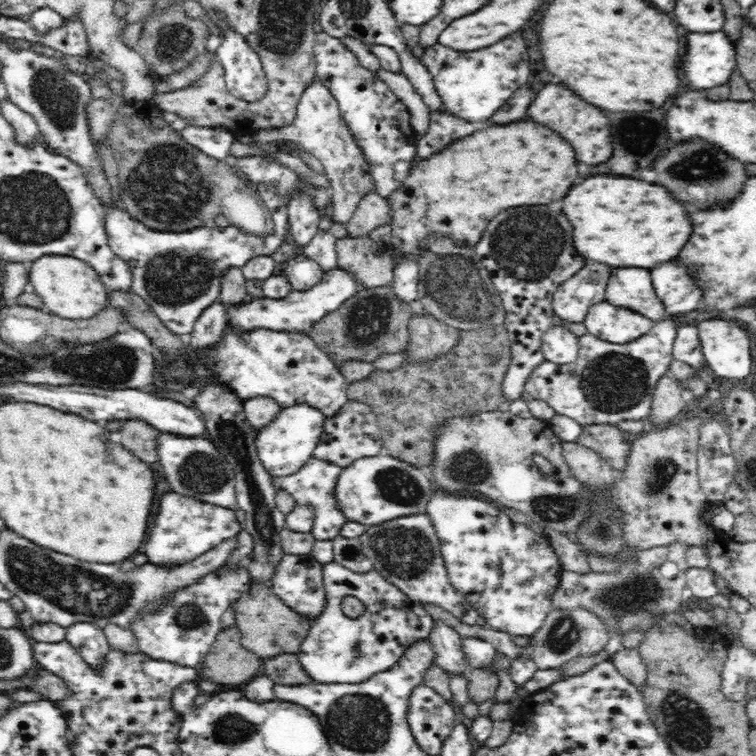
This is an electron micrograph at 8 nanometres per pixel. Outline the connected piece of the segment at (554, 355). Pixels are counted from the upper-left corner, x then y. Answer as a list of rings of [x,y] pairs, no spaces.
[[[557,322],[544,334],[541,351],[548,362],[572,364],[579,359],[579,340],[563,323]]]

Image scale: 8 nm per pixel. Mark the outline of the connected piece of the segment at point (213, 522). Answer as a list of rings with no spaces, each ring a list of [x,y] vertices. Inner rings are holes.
[[[168,489],[158,496],[156,514],[146,538],[145,554],[149,558],[148,562],[153,564],[169,561],[183,564],[215,548],[225,539],[237,536],[241,530],[242,525],[232,510],[204,504]]]

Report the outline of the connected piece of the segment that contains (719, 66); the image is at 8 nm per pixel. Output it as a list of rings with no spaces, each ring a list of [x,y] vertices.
[[[724,31],[714,34],[684,36],[686,52],[682,54],[680,70],[692,88],[714,88],[728,83],[730,70],[735,66],[735,48]]]

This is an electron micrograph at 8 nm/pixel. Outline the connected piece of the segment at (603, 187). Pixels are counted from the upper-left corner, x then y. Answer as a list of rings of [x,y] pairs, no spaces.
[[[600,174],[572,186],[562,202],[562,214],[574,228],[574,250],[578,256],[610,268],[654,268],[656,264],[670,262],[672,256],[676,256],[676,252],[684,246],[684,240],[688,240],[688,218],[684,216],[684,208],[662,186]]]

